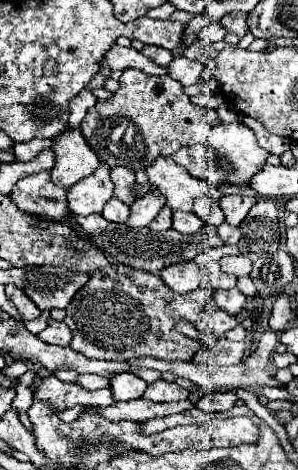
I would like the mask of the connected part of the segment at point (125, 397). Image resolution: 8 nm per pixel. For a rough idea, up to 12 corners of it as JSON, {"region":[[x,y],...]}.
{"region":[[132,373],[110,379],[116,401],[144,395],[148,383]]}

